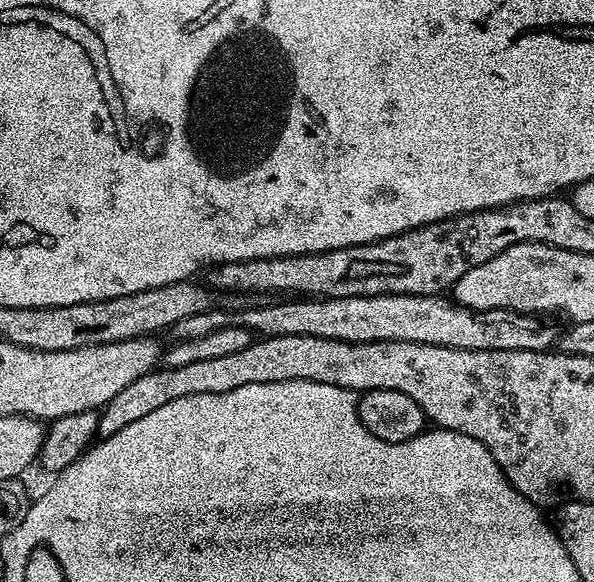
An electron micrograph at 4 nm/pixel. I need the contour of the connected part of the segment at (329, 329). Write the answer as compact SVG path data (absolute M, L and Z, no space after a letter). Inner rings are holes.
M378 294L344 298L297 296L292 300L277 301L273 306L251 306L241 311L238 325L264 338L317 336L342 342L416 342L462 350L551 350L561 337L561 326L550 317L522 314L516 310L470 310L468 306L460 306L450 297L439 294Z

